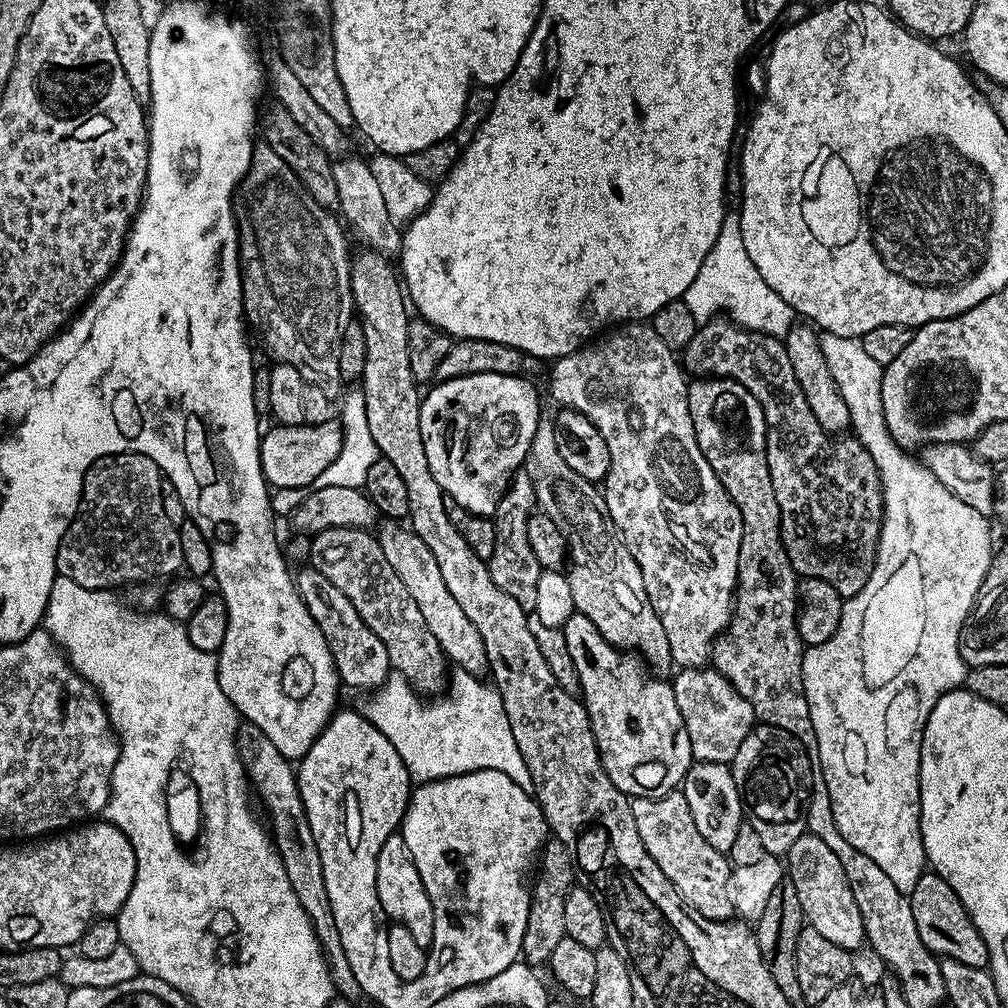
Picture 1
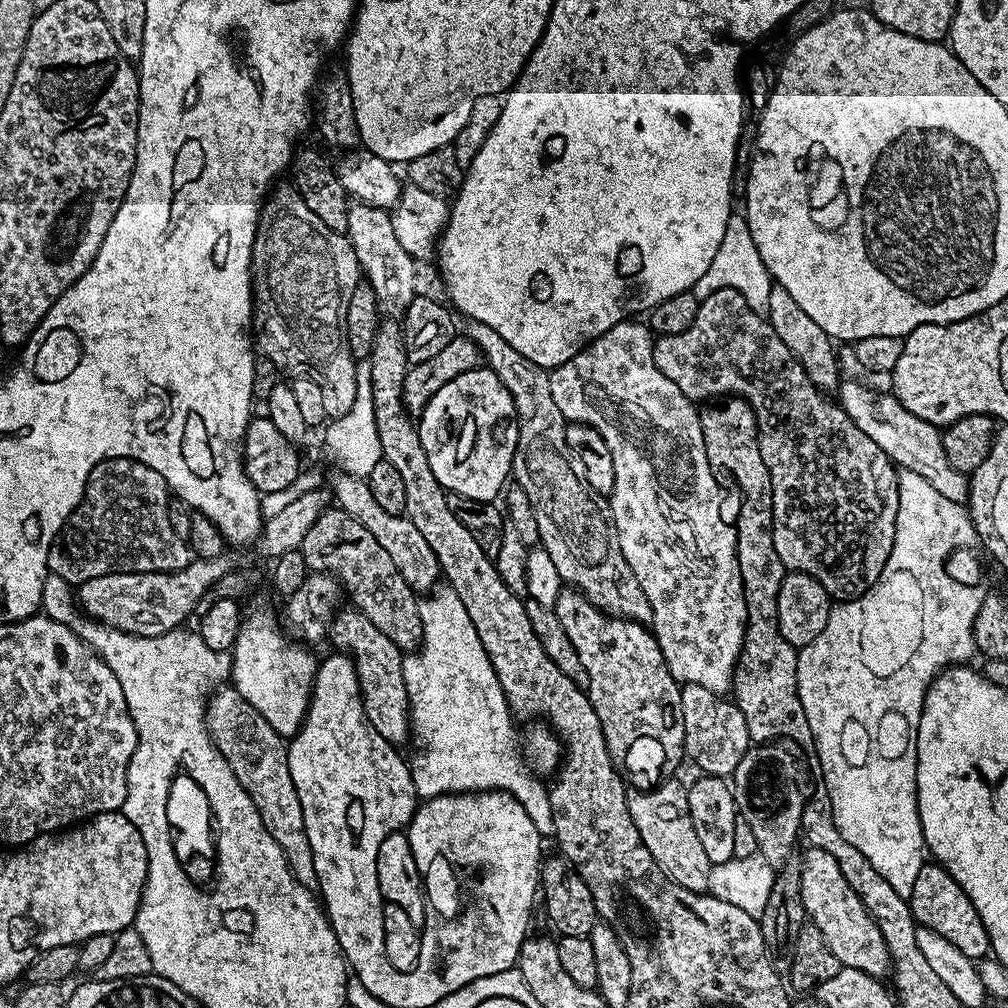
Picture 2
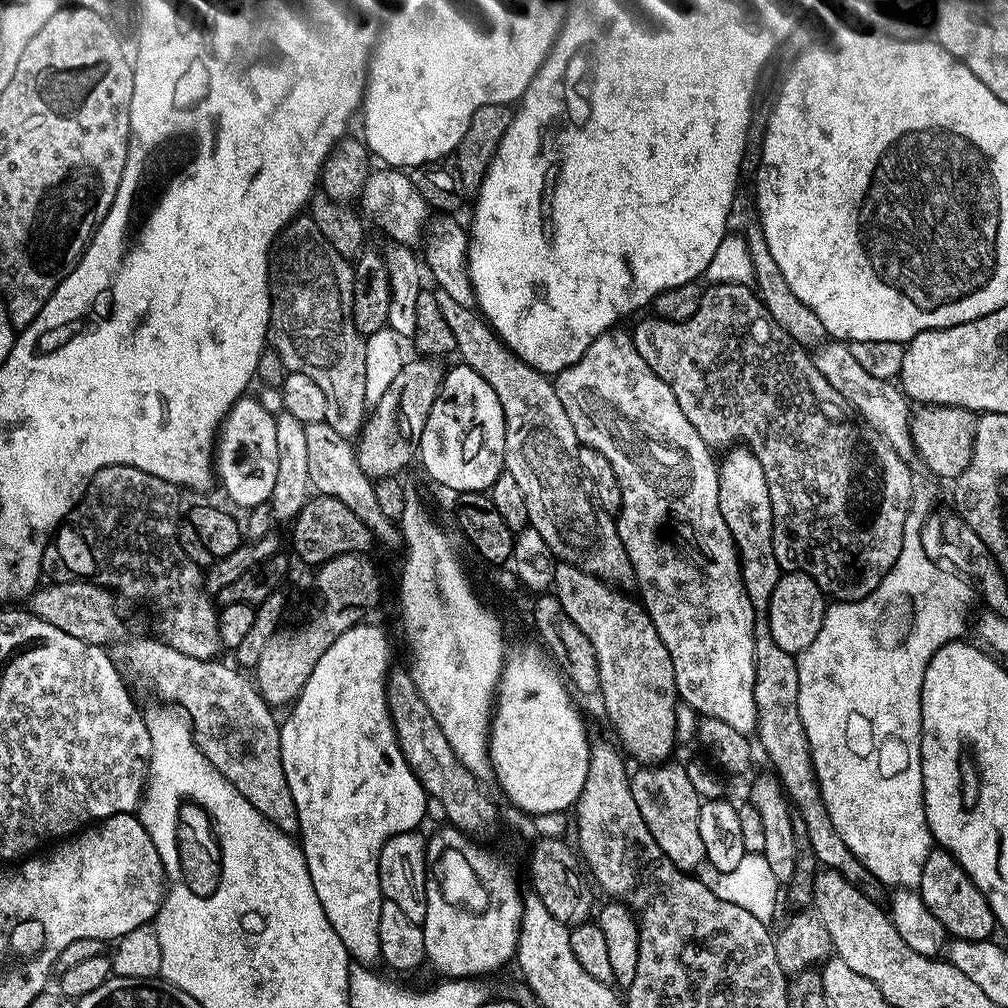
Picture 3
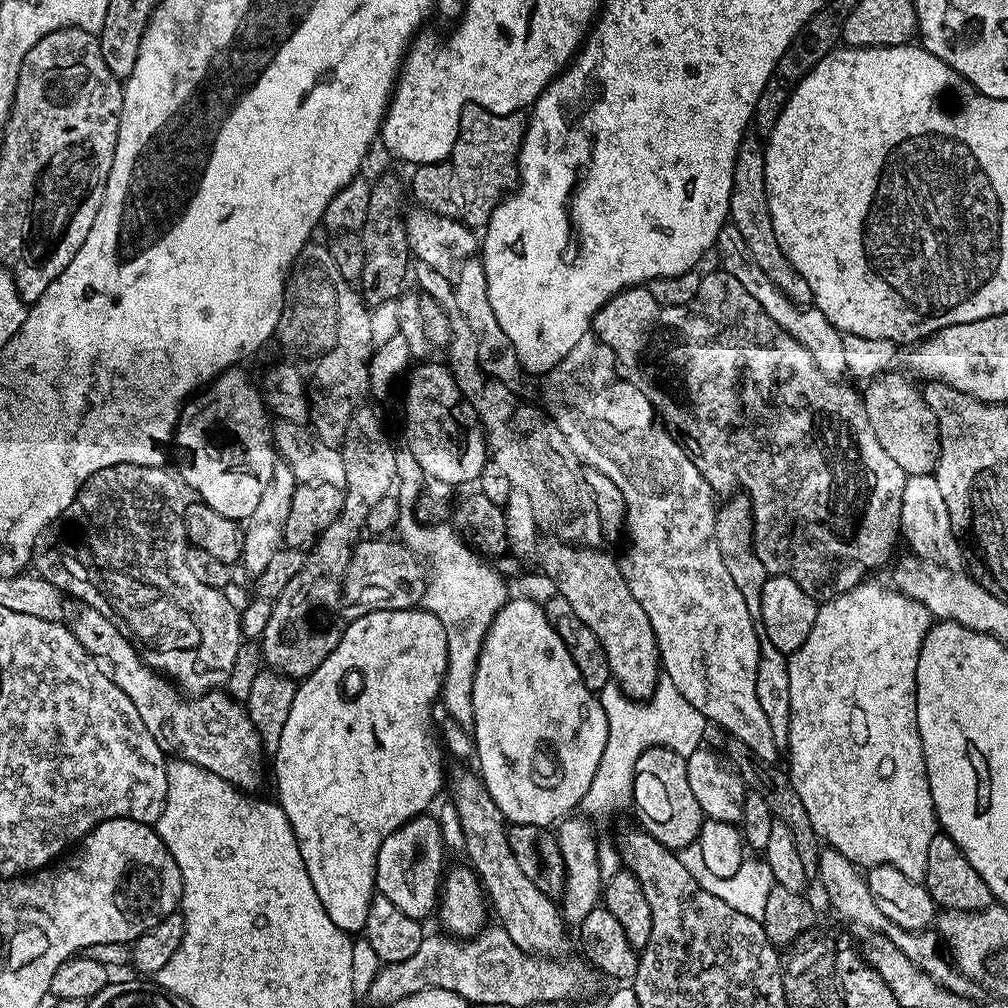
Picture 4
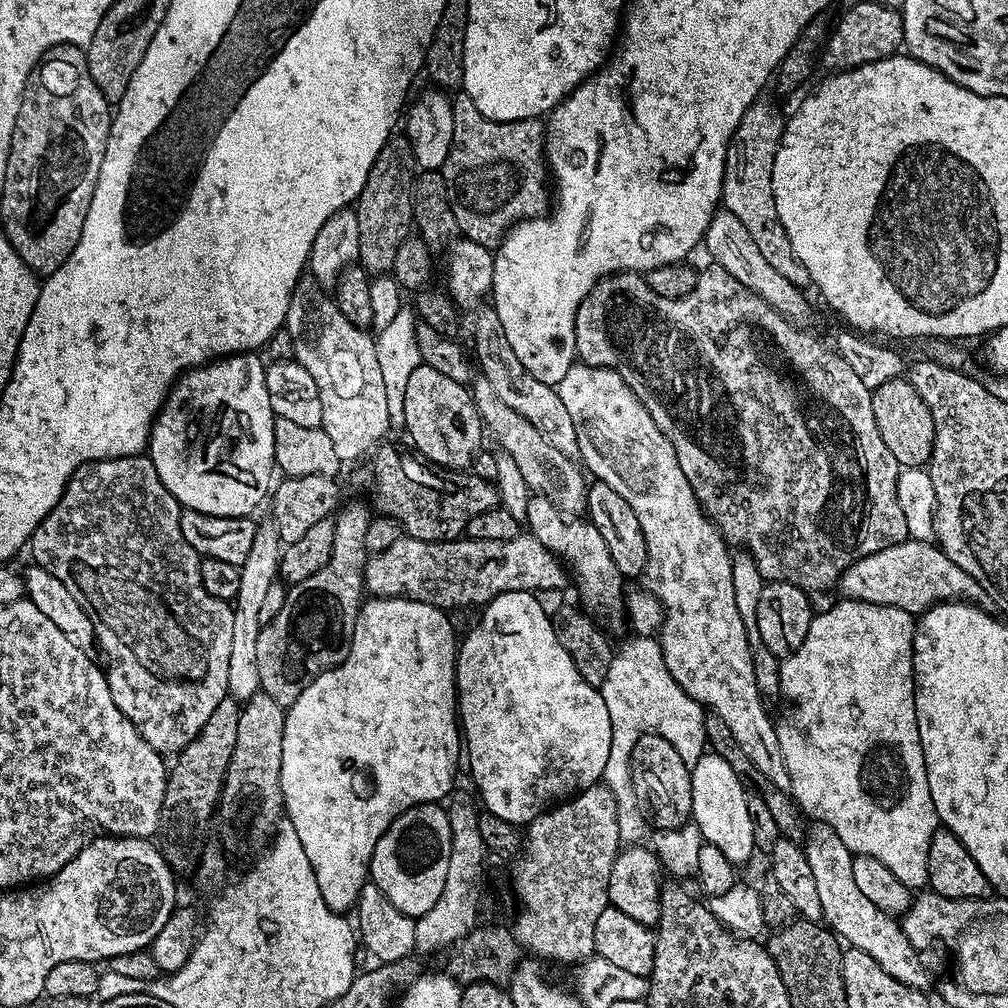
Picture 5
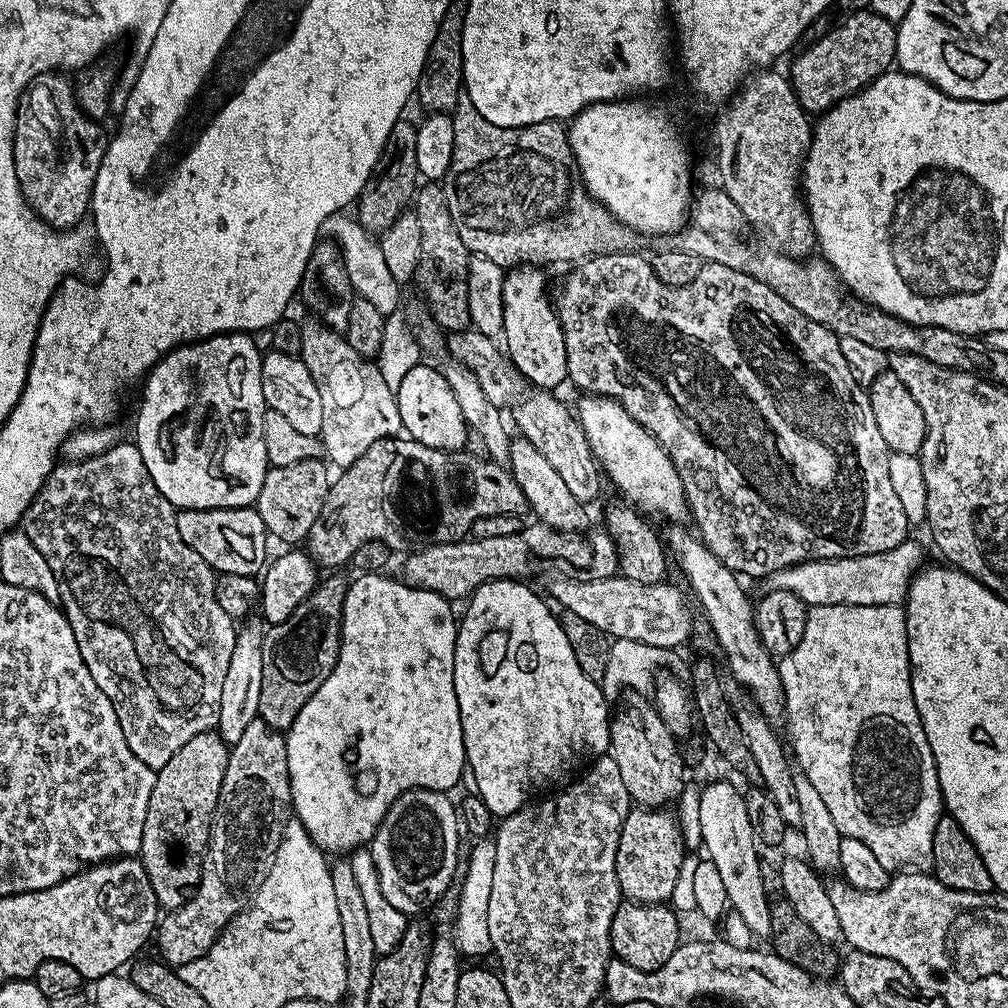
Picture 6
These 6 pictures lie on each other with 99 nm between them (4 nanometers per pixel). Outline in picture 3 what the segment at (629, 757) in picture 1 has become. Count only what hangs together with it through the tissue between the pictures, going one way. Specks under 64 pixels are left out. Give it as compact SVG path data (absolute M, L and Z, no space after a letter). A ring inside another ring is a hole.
M563 562L557 563L554 570L554 594L562 602L562 610L570 614L570 622L594 646L600 675L598 696L604 699L604 712L620 739L619 747L629 757L632 755L637 765L656 766L667 761L672 747L678 744L674 666L648 609L624 592L627 591Z

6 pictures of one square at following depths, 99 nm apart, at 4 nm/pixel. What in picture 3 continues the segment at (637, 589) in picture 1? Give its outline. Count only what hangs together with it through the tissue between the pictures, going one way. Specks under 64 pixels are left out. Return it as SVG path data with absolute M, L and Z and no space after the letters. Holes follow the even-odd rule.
M436 288L435 293L438 310L442 310L442 318L446 318L446 323L450 326L450 331L453 332L456 339L456 352L460 356L459 359L478 374L482 374L482 378L486 378L486 382L490 384L490 390L494 390L494 394L498 394L498 402L502 402L502 414L504 415L504 467L507 472L514 476L515 481L521 487L522 494L525 496L528 523L531 528L538 530L538 534L542 534L542 539L546 541L546 546L550 546L552 555L556 557L557 561L574 566L583 572L589 572L592 576L596 576L600 580L606 580L613 586L628 586L624 585L628 583L631 585L634 577L632 575L632 563L626 554L626 546L622 546L622 538L616 529L616 520L613 513L602 510L602 506L598 503L596 497L592 495L592 484L578 462L578 450L581 445L576 439L576 431L566 414L566 410L562 410L562 402L558 402L555 383L545 373L530 367L526 362L522 362L510 349L506 348L500 337L493 332L491 325L475 309L458 306L458 302L454 302L454 298L450 298L450 294L446 294L446 290L441 288Z

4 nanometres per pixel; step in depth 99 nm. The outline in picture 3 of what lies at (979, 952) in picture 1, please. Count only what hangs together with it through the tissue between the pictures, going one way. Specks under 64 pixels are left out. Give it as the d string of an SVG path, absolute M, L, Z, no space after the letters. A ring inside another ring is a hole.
M933 847L932 853L926 858L926 866L922 866L922 882L918 891L922 902L926 902L926 910L930 910L930 914L934 914L934 918L938 918L938 922L942 922L949 937L957 940L986 940L993 935L992 931L997 931L996 919L982 890L978 890L978 886L974 886L974 882L966 874L966 870L962 870L960 863L945 848Z

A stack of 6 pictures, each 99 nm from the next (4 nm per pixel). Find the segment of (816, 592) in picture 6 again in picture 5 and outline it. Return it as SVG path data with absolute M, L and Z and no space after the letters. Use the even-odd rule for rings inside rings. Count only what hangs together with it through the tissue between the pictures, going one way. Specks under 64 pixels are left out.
M911 538L854 562L840 575L838 588L844 591L847 599L898 606L898 610L913 614L926 612L946 600L959 600L977 606L989 603L986 590L982 590L982 586L978 586L978 582L974 582L962 566L954 566L940 547L926 540Z

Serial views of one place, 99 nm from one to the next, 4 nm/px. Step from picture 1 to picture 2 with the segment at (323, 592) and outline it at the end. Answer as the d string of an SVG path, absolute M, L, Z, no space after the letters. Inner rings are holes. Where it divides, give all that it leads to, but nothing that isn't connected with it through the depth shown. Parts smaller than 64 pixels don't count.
M359 610L352 612L337 611L330 621L330 641L333 649L351 656L356 664L356 673L360 683L360 697L364 700L366 718L386 738L386 742L403 746L410 740L410 709L406 694L406 678L402 678L402 662L405 653L370 618L363 616Z

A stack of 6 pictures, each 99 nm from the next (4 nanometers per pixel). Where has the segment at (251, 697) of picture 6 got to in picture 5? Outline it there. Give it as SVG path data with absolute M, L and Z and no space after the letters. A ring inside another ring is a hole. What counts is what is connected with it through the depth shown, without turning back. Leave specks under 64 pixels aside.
M257 527L254 545L250 546L250 553L246 562L240 565L240 588L233 599L233 641L230 644L229 673L227 675L228 694L236 701L249 700L260 689L258 678L258 634L261 625L258 622L259 609L270 586L279 577L279 565L282 555L282 544L275 527Z

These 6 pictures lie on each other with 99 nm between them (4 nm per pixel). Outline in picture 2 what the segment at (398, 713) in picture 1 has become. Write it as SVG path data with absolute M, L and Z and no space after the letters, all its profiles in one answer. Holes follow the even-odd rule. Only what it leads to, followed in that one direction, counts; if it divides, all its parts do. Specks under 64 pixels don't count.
M441 588L437 596L429 595L429 600L420 604L424 636L419 642L418 650L402 662L402 678L406 678L408 683L406 694L410 720L414 725L414 740L420 743L420 753L410 760L414 767L417 789L508 792L511 796L516 796L522 806L526 806L526 814L530 814L534 826L538 826L541 837L551 837L555 828L549 789L545 785L543 788L536 784L537 777L522 751L521 741L519 744L512 740L512 709L505 705L504 691L497 684L498 674L494 674L494 666L488 661L486 650L481 645L482 638L478 638L478 630L473 629L474 622L470 622L470 614L464 612L462 598L458 598L452 588Z

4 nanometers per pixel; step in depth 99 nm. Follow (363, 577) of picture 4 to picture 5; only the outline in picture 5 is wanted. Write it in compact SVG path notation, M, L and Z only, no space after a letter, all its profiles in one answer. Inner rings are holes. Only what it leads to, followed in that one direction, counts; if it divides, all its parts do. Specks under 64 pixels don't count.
M401 534L398 542L386 550L371 553L364 567L367 595L385 600L398 598L432 604L435 608L453 610L471 604L483 606L500 592L552 592L570 584L570 573L560 557L542 546L531 534L521 534L506 542L454 540L419 540Z

